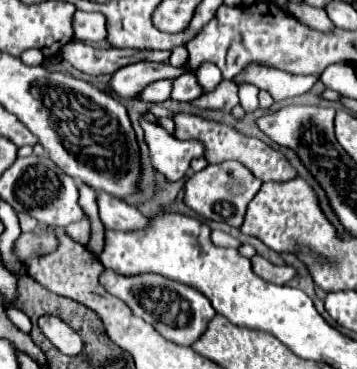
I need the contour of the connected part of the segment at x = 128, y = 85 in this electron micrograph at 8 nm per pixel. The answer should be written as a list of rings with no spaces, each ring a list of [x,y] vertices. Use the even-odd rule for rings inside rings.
[[[132,63],[112,75],[110,89],[118,97],[136,97],[152,81],[172,79],[178,75],[182,75],[182,69],[176,69],[170,63]]]

